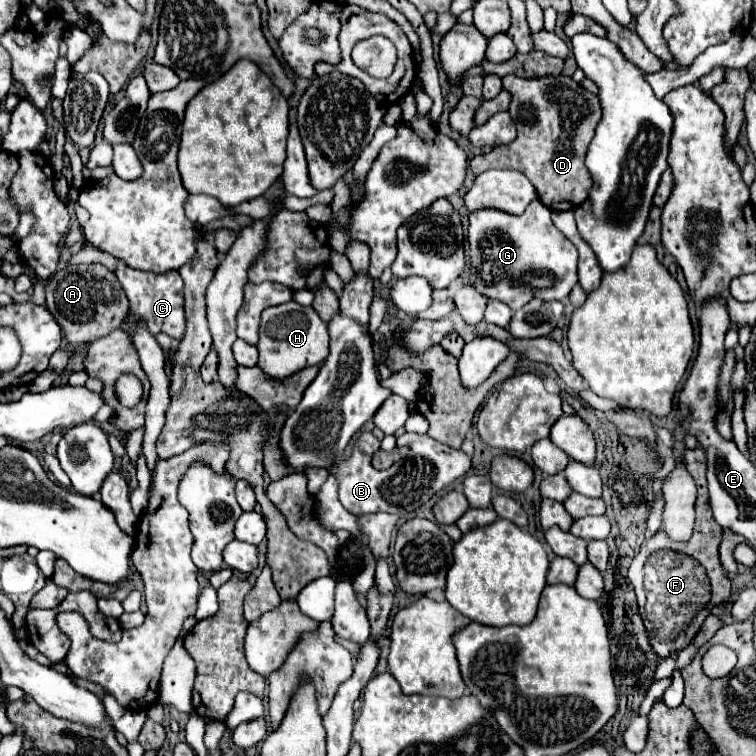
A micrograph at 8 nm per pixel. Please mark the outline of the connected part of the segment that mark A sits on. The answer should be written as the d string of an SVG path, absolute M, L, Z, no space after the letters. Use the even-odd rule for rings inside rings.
M92 264L88 268L76 268L72 272L56 272L50 280L44 282L46 288L46 308L50 314L56 318L60 324L66 340L68 340L68 350L66 352L54 352L50 358L50 366L30 384L32 392L44 392L50 386L54 386L56 378L64 372L70 354L74 352L76 344L88 344L98 338L104 338L112 330L116 330L126 314L128 314L128 298L122 292L120 282L116 280L114 272L110 272L102 264Z

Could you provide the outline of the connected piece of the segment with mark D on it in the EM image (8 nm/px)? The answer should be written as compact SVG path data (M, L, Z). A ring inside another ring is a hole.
M510 74L502 78L502 86L512 96L508 112L518 124L518 138L506 146L492 148L488 154L474 156L468 162L470 172L478 176L490 168L518 170L532 182L542 204L554 212L572 210L582 204L592 186L584 156L602 116L598 96L564 74L540 78L518 78Z

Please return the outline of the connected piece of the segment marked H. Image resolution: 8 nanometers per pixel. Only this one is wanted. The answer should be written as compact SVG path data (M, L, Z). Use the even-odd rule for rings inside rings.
M296 302L272 306L262 312L256 348L260 352L258 366L272 378L286 378L302 368L320 364L328 356L328 328L312 306L300 306Z

